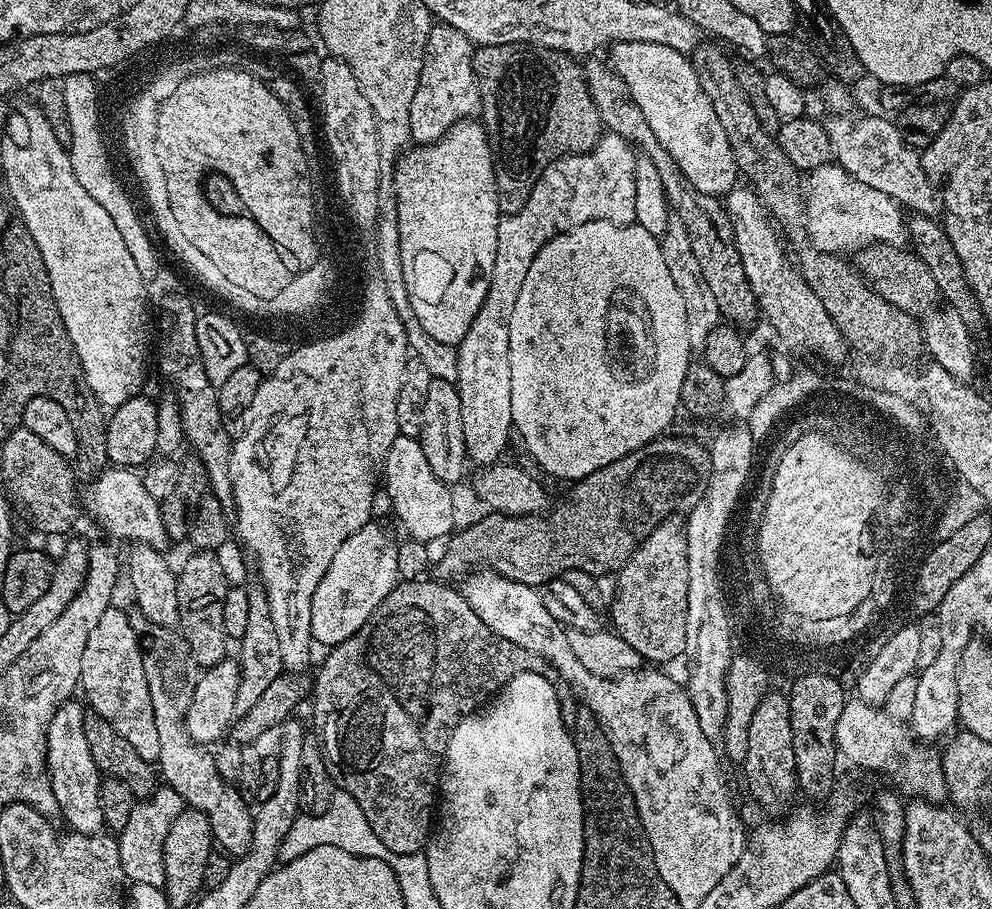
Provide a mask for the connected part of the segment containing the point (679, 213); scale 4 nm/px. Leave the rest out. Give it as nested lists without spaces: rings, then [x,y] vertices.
[[[588,58],[583,61],[582,71],[584,81],[590,90],[590,98],[594,98],[594,106],[600,115],[601,125],[608,132],[613,132],[624,137],[629,144],[640,148],[643,159],[654,162],[658,174],[662,177],[662,190],[666,190],[666,198],[674,213],[675,219],[686,226],[686,234],[690,234],[690,247],[694,249],[694,258],[698,258],[698,266],[702,266],[702,275],[718,298],[720,315],[725,321],[733,325],[752,324],[758,320],[758,305],[754,290],[750,290],[750,282],[746,278],[746,270],[742,270],[742,258],[738,254],[738,246],[734,242],[734,230],[728,217],[728,211],[724,208],[721,197],[702,194],[702,190],[696,189],[686,174],[678,170],[678,162],[666,154],[666,146],[654,138],[654,130],[650,130],[650,122],[638,110],[633,102],[630,90],[626,82],[609,66],[600,60]]]

